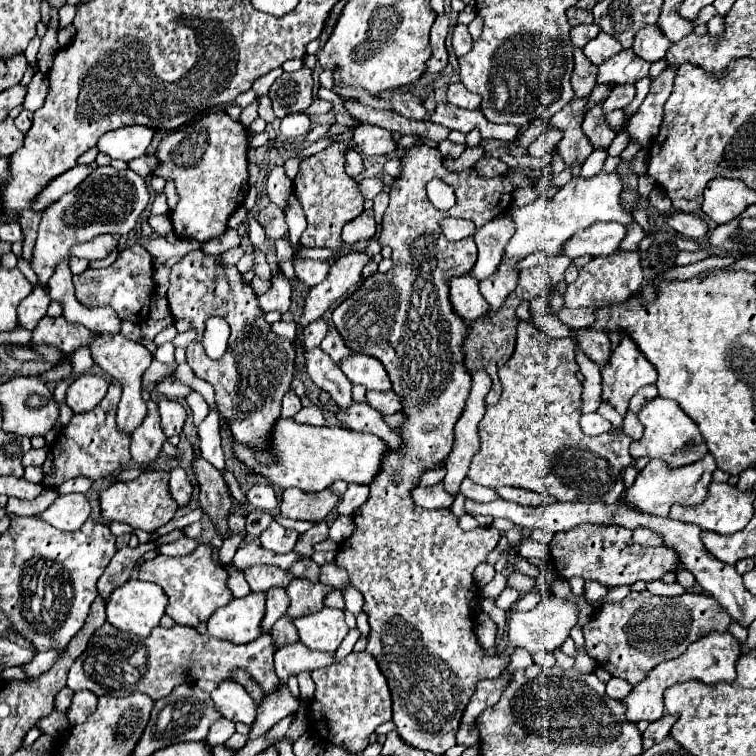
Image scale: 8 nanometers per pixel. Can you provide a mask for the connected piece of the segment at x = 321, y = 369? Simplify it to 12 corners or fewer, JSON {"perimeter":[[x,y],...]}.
{"perimeter":[[320,346],[306,352],[306,372],[338,406],[352,404],[350,380]]}

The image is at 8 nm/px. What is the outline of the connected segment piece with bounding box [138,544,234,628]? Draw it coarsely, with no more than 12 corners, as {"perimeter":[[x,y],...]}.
{"perimeter":[[198,544],[156,556],[140,580],[162,586],[166,616],[196,628],[234,596],[224,566]]}

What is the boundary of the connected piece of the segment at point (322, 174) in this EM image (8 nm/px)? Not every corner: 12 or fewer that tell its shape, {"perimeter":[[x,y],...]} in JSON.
{"perimeter":[[350,144],[300,162],[294,194],[306,214],[300,246],[338,248],[364,212],[344,172]]}

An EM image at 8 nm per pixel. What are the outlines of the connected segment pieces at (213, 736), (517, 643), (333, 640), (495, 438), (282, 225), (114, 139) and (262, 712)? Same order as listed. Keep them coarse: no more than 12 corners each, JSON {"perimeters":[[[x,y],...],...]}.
{"perimeters":[[[220,718],[210,726],[206,742],[224,744],[234,732],[234,722]],[[544,596],[512,612],[508,642],[554,652],[578,622],[574,600]],[[344,612],[296,618],[300,642],[334,652],[348,634]],[[520,322],[468,478],[616,502],[626,434],[580,430],[572,338]],[[270,204],[258,212],[258,222],[272,240],[288,232],[284,210]],[[126,126],[106,132],[96,148],[130,162],[144,156],[154,130]],[[286,682],[258,706],[250,738],[264,736],[282,718],[294,714],[300,698]]]}

